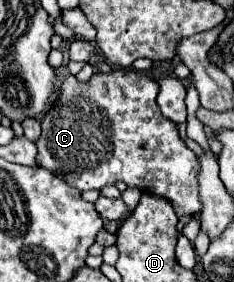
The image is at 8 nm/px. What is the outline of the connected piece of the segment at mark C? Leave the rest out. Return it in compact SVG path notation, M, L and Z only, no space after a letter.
M111 71L93 75L87 83L79 83L73 75L61 81L61 95L55 105L41 119L41 137L37 141L39 165L63 177L79 191L101 189L117 181L129 187L139 187L143 193L165 197L173 203L179 217L193 213L199 215L203 203L199 201L199 161L197 155L181 141L177 127L163 117L157 105L157 91L153 79L141 71Z

